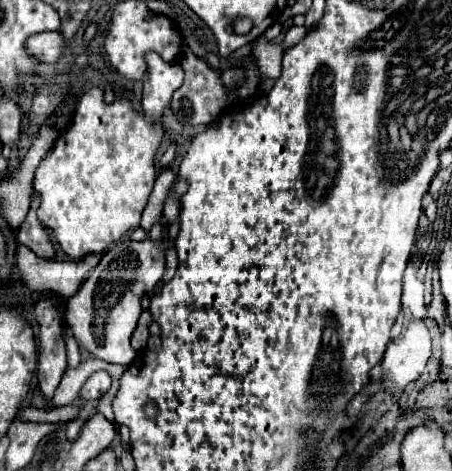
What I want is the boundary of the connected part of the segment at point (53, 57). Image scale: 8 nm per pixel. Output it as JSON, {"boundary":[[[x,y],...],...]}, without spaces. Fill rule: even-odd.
{"boundary":[[[52,31],[52,33],[38,33],[32,35],[28,39],[28,53],[36,55],[38,61],[42,63],[54,63],[62,57],[64,49],[66,49],[66,37],[60,31]]]}

